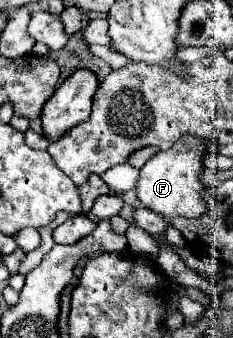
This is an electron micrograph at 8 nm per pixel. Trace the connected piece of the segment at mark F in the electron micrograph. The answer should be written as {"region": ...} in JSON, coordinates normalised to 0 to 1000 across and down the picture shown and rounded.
{"region":[[[785,399],[734,441],[682,447],[657,459],[597,506],[588,530],[588,589],[631,612],[674,630],[691,630],[708,648],[794,636],[794,642],[845,642],[888,624],[888,595],[871,583],[880,571],[880,541],[871,541],[871,512],[880,512],[880,464],[897,459],[888,447],[897,429],[880,429],[880,411],[854,411],[837,399]]]}

